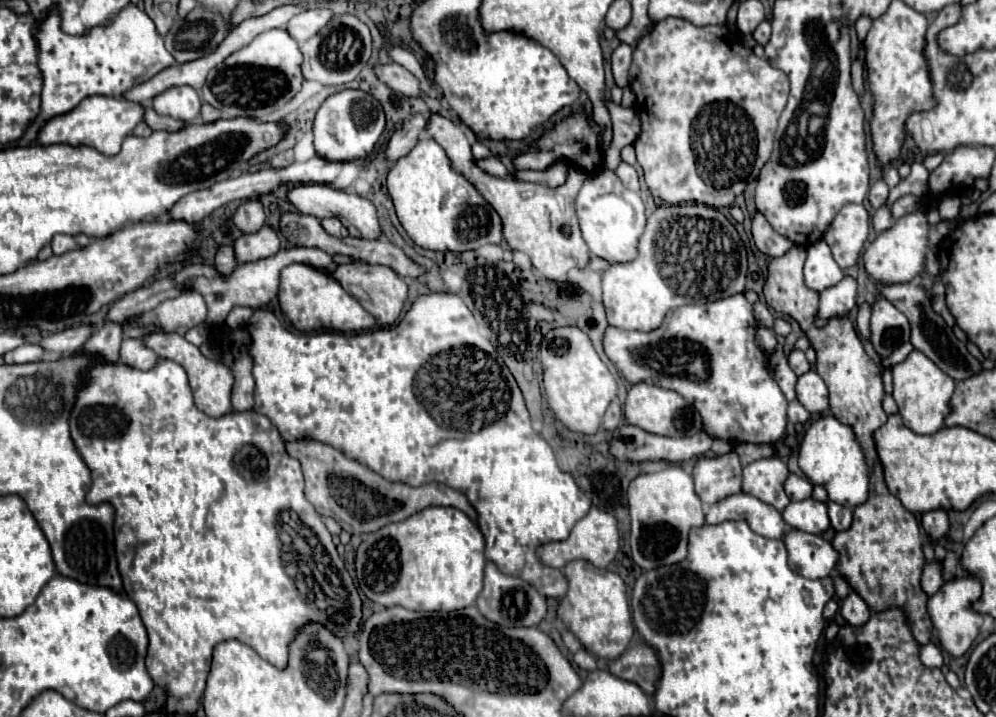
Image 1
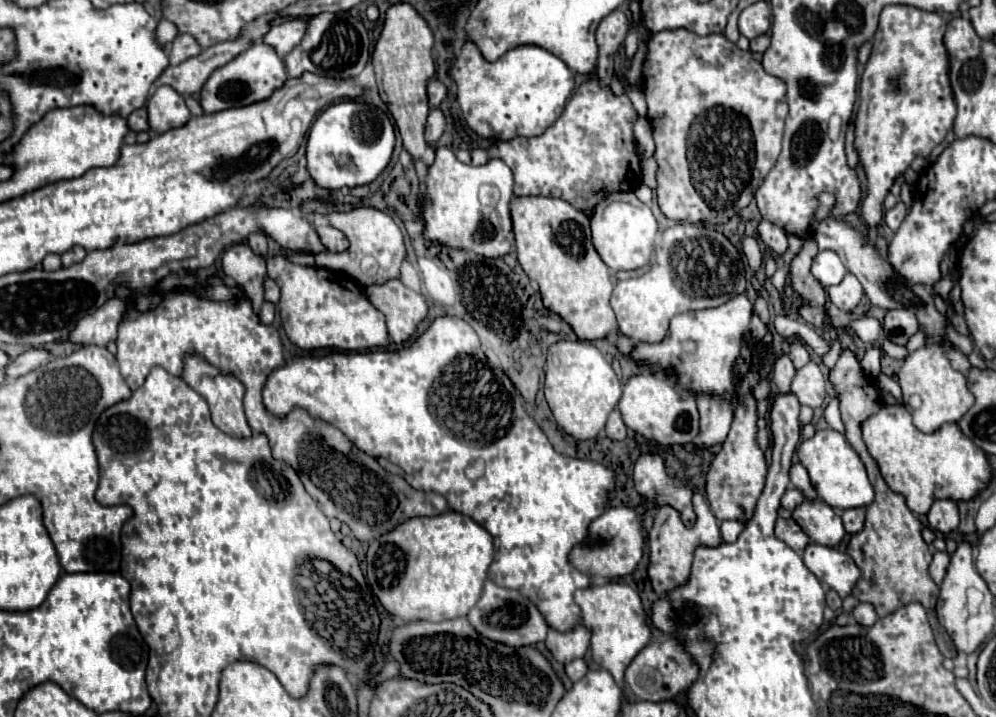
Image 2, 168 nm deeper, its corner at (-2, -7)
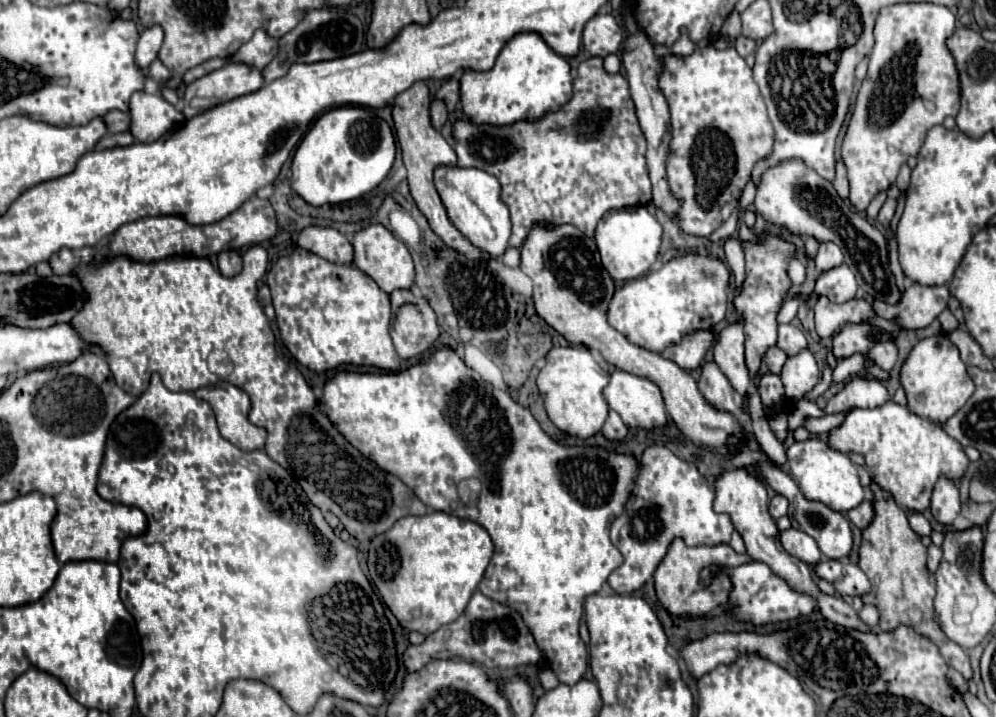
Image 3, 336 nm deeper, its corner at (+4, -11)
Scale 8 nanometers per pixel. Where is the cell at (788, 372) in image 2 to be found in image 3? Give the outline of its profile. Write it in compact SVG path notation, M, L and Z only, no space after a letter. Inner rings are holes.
M771 346L767 352L765 352L765 364L767 364L767 368L769 370L773 370L775 374L779 374L781 372L781 366L785 364L785 360L787 360L787 354L781 350L781 348L777 348L777 346Z

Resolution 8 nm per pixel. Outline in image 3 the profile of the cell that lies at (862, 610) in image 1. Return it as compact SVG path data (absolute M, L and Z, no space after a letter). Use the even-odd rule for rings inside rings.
M863 606L863 610L859 612L859 616L861 616L861 620L863 620L865 624L869 624L873 630L877 628L877 622L879 622L879 610L877 610L875 606Z

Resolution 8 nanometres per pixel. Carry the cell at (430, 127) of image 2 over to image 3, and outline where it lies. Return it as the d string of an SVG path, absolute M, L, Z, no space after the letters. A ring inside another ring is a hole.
M433 100L431 104L431 122L439 130L447 120L447 106L443 100Z

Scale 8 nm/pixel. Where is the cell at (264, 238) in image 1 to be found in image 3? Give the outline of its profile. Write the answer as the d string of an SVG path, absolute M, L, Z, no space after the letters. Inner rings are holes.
M235 250L221 252L217 258L217 266L223 276L237 276L241 272L241 256Z

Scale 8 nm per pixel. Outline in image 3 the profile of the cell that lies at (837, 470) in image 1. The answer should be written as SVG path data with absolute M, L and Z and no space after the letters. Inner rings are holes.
M811 438L805 442L793 442L787 448L787 468L799 484L801 492L809 500L827 504L837 512L847 512L865 500L865 490L859 484L859 472L847 454L831 450L827 442Z

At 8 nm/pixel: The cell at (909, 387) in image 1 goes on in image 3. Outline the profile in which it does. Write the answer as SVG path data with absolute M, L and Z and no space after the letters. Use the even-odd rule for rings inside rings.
M947 334L925 338L913 348L901 368L901 384L907 390L909 408L915 414L941 424L947 422L971 398L975 390L975 384L967 374L967 366L963 364L959 350Z

